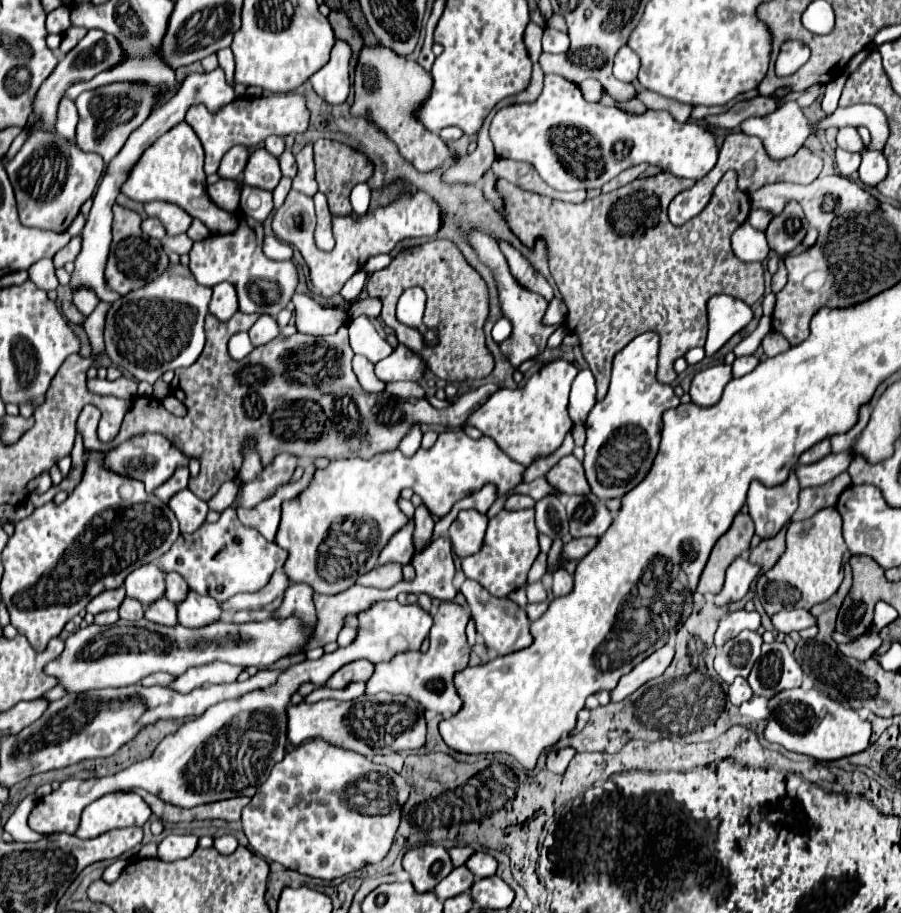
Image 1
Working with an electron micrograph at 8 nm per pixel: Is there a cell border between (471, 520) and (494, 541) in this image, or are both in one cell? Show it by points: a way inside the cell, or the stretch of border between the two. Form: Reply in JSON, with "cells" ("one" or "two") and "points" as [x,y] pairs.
{"cells":"two","points":[[462,559],[465,559],[466,557],[471,557],[472,555],[477,555],[482,550],[482,547],[484,546],[484,537],[486,536],[489,520]]}

